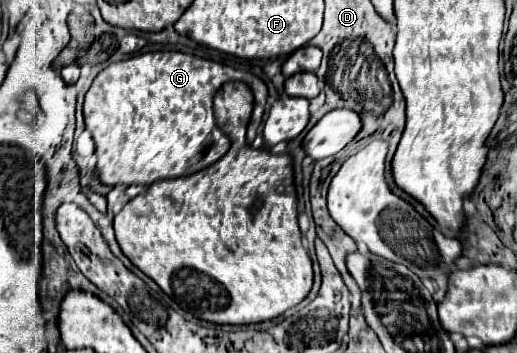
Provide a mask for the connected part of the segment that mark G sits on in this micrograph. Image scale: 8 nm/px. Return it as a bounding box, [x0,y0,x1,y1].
[83,52,267,186]

